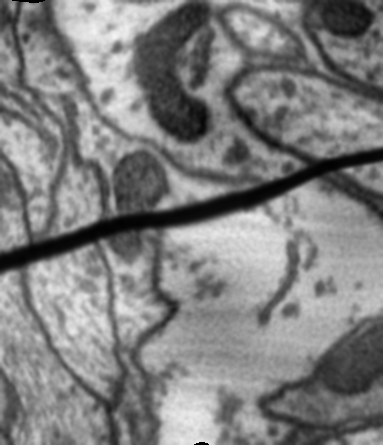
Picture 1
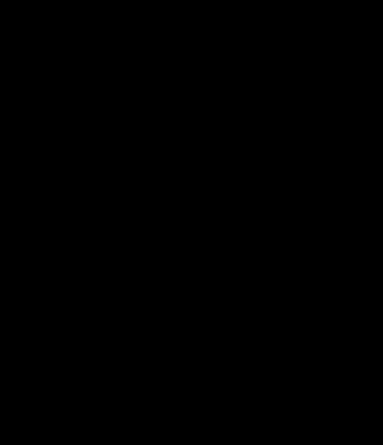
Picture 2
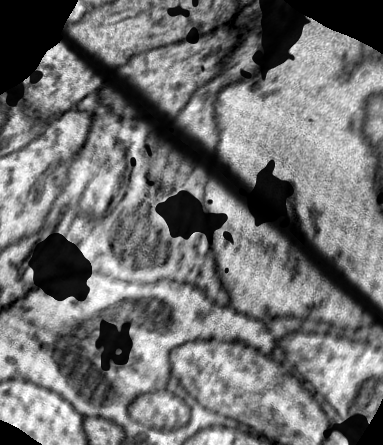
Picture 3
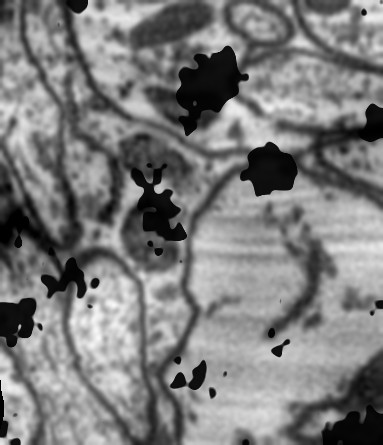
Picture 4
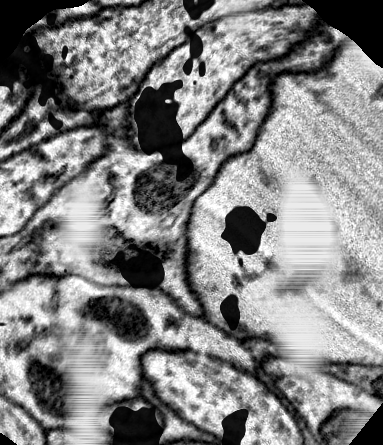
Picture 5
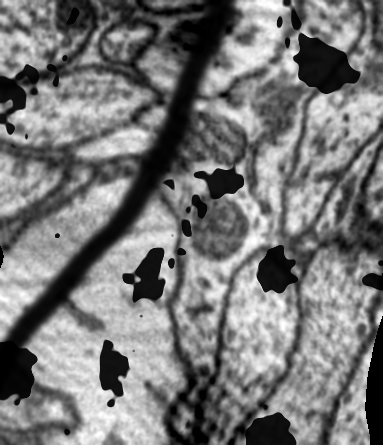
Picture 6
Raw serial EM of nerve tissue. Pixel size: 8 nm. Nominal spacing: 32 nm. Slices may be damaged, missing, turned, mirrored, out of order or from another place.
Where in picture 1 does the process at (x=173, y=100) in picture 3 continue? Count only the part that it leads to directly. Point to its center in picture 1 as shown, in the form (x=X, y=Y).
(x=64, y=264)

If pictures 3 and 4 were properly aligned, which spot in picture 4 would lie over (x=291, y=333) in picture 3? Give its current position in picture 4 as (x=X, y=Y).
(x=319, y=162)

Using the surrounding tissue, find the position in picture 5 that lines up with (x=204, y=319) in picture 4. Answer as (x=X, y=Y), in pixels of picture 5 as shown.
(x=260, y=148)

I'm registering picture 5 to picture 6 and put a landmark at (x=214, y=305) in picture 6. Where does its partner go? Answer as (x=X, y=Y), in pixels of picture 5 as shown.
(x=218, y=120)

